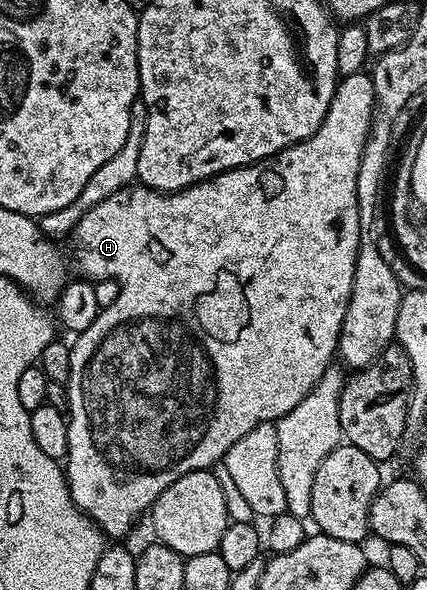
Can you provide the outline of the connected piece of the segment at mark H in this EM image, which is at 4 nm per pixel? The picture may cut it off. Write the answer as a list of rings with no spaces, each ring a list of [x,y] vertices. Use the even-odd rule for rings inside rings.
[[[366,73],[348,76],[339,82],[332,97],[332,105],[328,105],[328,113],[324,117],[320,129],[316,129],[316,133],[312,133],[312,137],[308,137],[291,147],[285,147],[283,151],[278,151],[274,155],[260,160],[259,163],[244,165],[219,175],[213,175],[212,178],[194,183],[191,187],[184,188],[183,191],[167,193],[165,191],[154,191],[150,187],[141,185],[131,185],[119,191],[113,191],[111,195],[104,197],[104,201],[100,201],[95,207],[88,209],[80,217],[80,221],[75,225],[72,232],[72,240],[74,239],[74,259],[78,262],[79,269],[86,274],[83,276],[90,281],[115,279],[122,288],[120,289],[120,297],[116,297],[116,301],[112,301],[112,305],[101,308],[96,321],[92,321],[92,325],[88,325],[88,329],[77,332],[75,339],[78,340],[73,340],[70,348],[72,373],[70,374],[69,383],[66,384],[66,396],[68,397],[70,409],[66,421],[68,425],[68,453],[64,460],[64,470],[66,472],[66,483],[70,487],[72,501],[84,512],[85,518],[89,519],[91,524],[98,526],[99,523],[102,526],[103,533],[114,538],[111,540],[121,540],[118,539],[121,535],[128,534],[130,526],[137,521],[138,514],[141,511],[142,514],[149,512],[154,502],[160,497],[160,493],[164,493],[164,489],[168,489],[168,485],[172,485],[172,481],[180,481],[180,477],[184,477],[184,473],[189,471],[208,471],[213,469],[225,460],[228,449],[232,449],[232,445],[236,445],[236,441],[240,441],[240,437],[244,437],[244,433],[256,429],[256,425],[274,423],[285,417],[288,413],[292,413],[292,409],[296,409],[296,405],[300,405],[304,401],[304,397],[312,394],[314,386],[320,381],[322,374],[331,366],[330,362],[335,362],[338,338],[340,337],[340,329],[344,321],[344,313],[348,309],[348,301],[352,293],[352,277],[356,273],[356,257],[358,256],[358,222],[360,221],[360,213],[358,212],[358,198],[356,197],[356,173],[360,173],[360,159],[364,153],[364,141],[372,134],[373,127],[370,126],[373,123],[376,123],[373,78]]]

